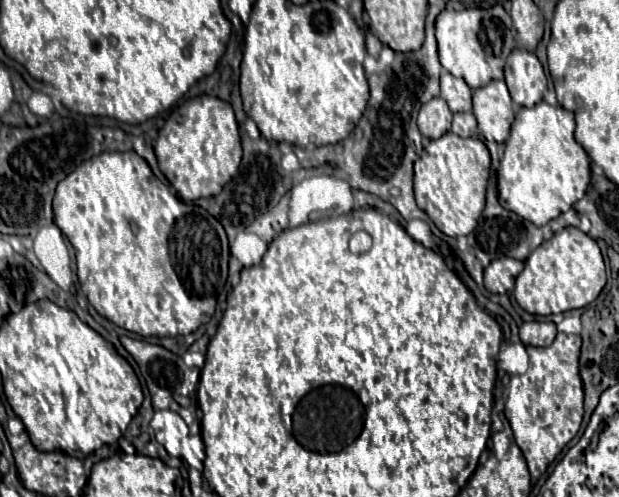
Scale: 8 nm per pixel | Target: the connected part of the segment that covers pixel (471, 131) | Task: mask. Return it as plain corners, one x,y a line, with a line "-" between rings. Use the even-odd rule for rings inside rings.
470,112
454,114
452,132
458,134
458,136
476,136
478,134
478,124
476,124
474,114
470,114

